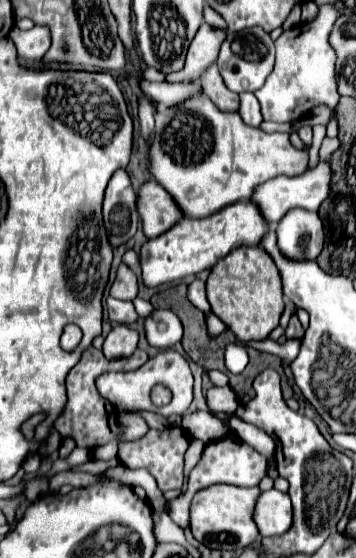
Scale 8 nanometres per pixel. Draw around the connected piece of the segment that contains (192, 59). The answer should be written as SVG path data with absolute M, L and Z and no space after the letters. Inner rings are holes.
M204 22L188 48L184 68L180 72L170 74L166 80L170 80L170 82L198 80L204 74L204 70L218 60L218 52L224 42L224 36L226 36L226 32L216 30Z

